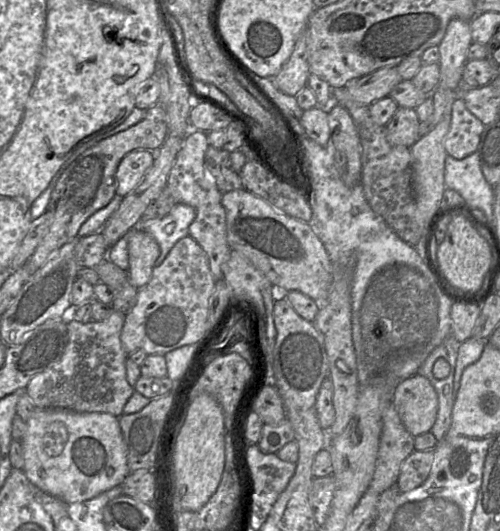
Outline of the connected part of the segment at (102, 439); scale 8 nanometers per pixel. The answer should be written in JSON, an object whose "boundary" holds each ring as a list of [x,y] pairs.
{"boundary":[[[36,409],[20,442],[28,480],[66,504],[83,502],[121,485],[130,473],[119,417],[105,412]]]}

